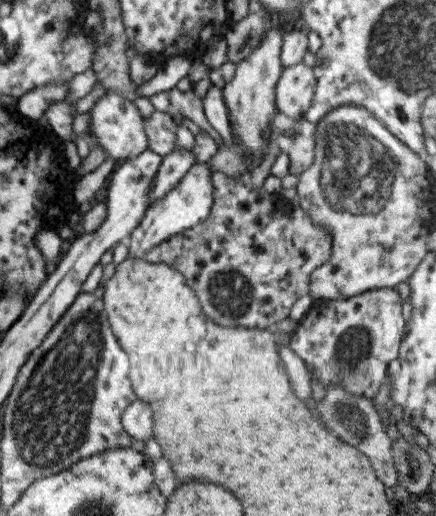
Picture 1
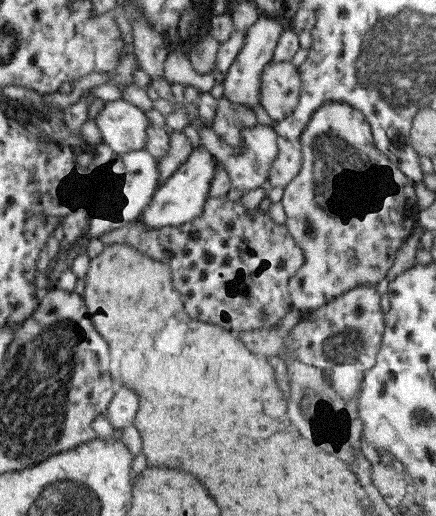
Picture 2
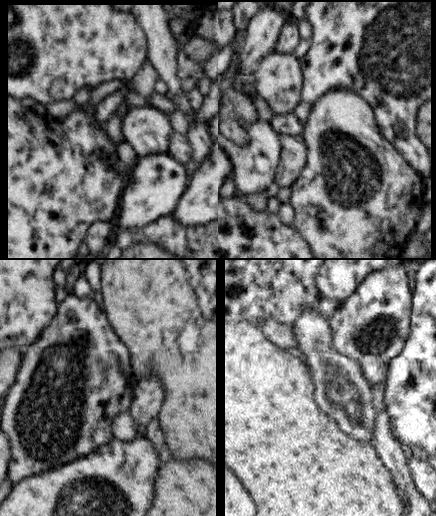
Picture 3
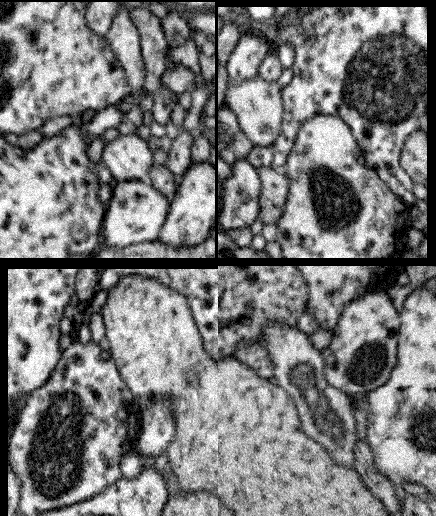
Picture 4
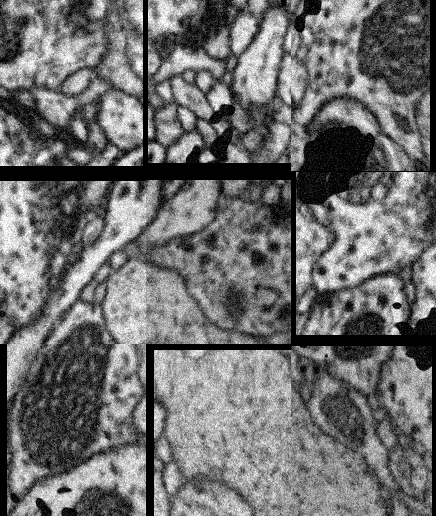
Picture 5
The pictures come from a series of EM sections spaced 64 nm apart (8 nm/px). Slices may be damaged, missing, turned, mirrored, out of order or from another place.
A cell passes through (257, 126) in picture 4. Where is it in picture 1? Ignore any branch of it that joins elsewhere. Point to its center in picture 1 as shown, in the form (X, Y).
(294, 90)

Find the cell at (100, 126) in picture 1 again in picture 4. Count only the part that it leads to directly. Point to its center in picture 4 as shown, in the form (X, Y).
(127, 156)

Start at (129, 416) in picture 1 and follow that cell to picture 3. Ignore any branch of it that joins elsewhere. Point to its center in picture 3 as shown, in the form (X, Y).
(148, 398)

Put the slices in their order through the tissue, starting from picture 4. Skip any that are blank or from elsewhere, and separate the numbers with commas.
4, 3, 2, 5, 1

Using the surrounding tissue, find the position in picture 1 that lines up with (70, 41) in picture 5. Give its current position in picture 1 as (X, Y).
(73, 47)

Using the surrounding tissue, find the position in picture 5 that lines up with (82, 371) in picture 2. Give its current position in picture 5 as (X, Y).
(111, 373)

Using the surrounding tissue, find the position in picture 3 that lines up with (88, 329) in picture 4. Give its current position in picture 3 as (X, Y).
(85, 288)

